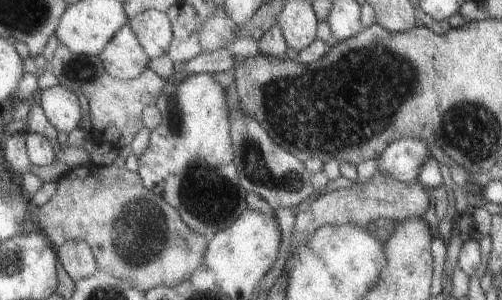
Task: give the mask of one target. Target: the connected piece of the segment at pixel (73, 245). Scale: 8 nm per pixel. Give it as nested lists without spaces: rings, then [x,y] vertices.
[[[69,240],[55,249],[61,265],[75,283],[91,277],[98,270],[96,256],[86,241]]]

